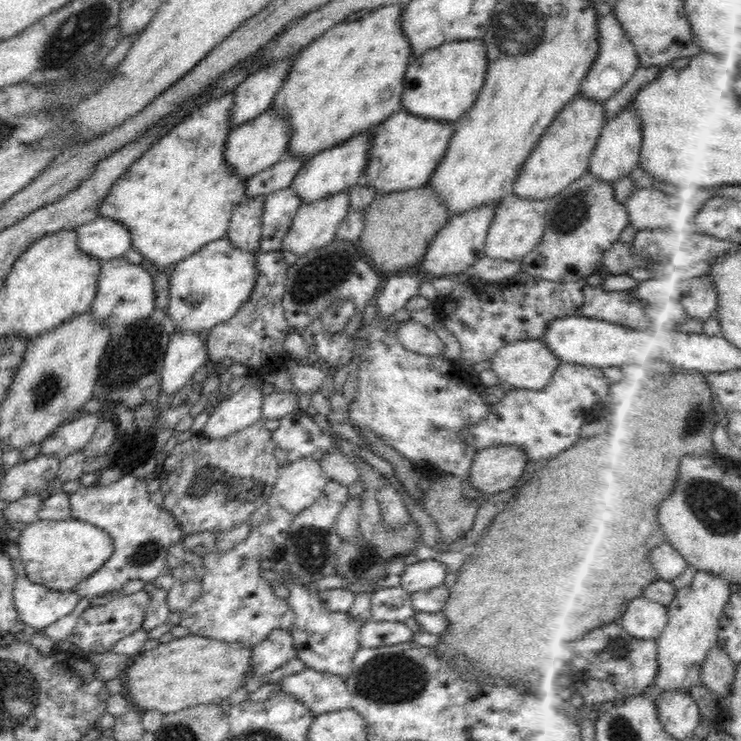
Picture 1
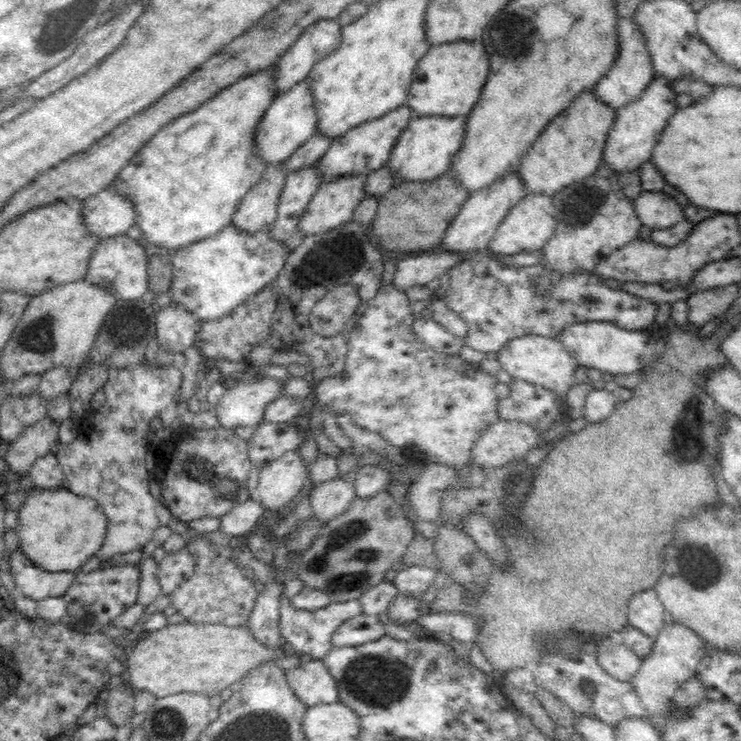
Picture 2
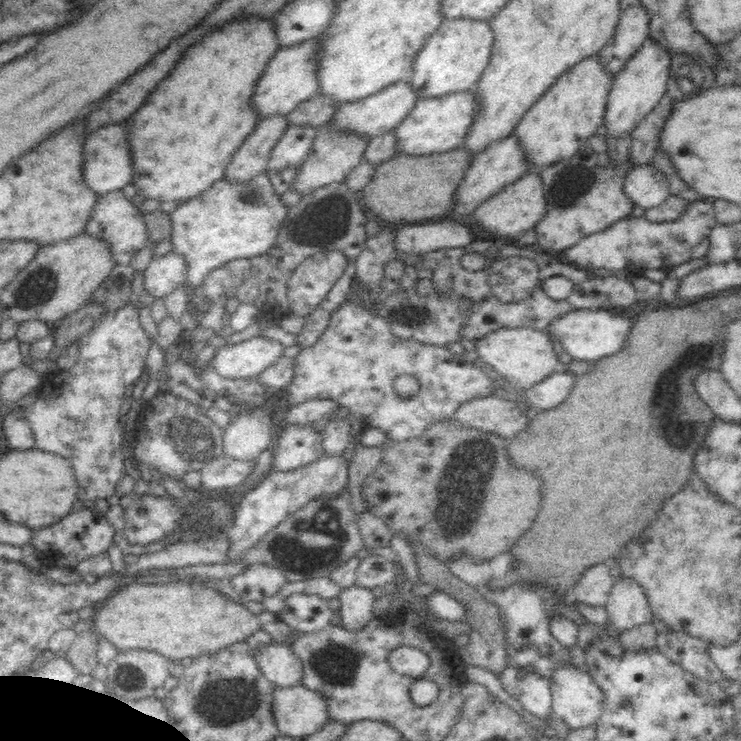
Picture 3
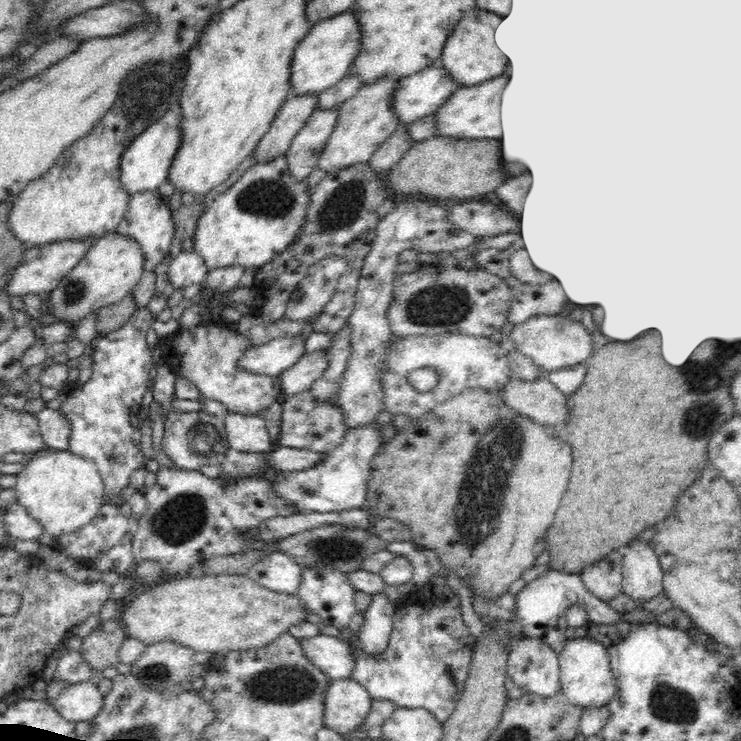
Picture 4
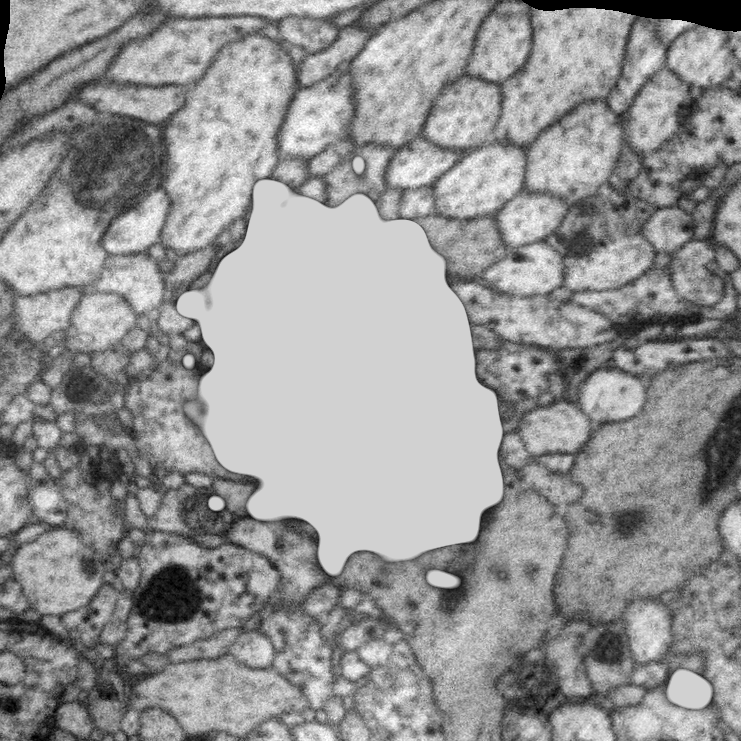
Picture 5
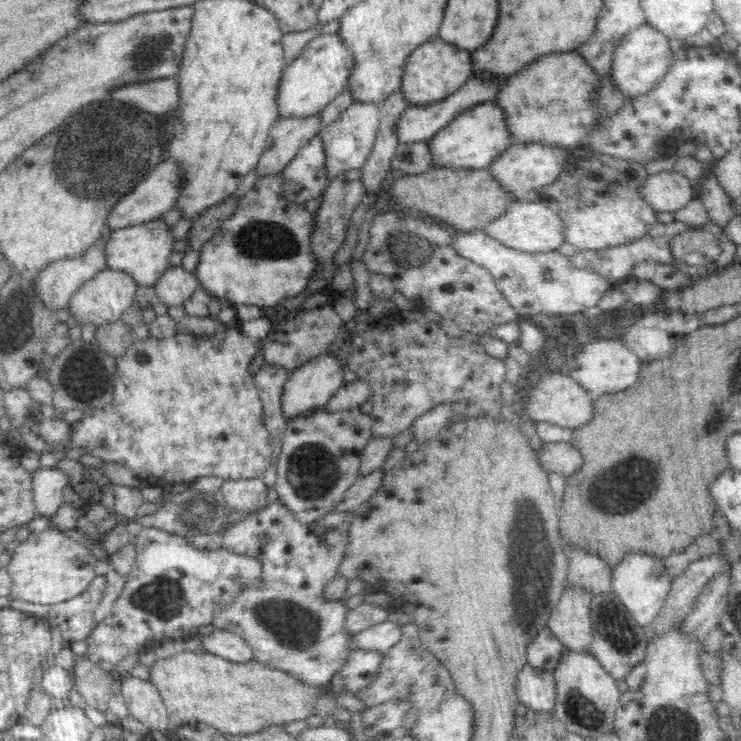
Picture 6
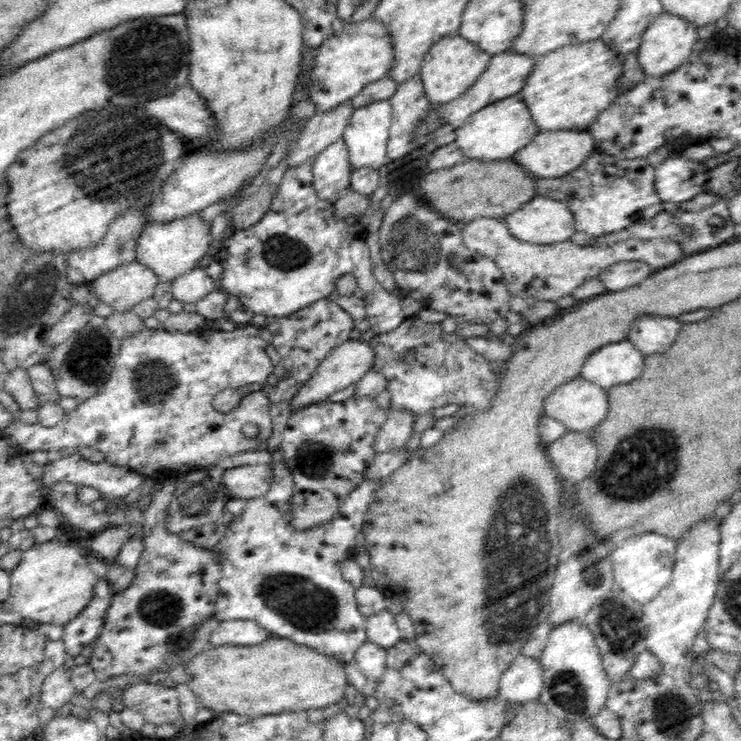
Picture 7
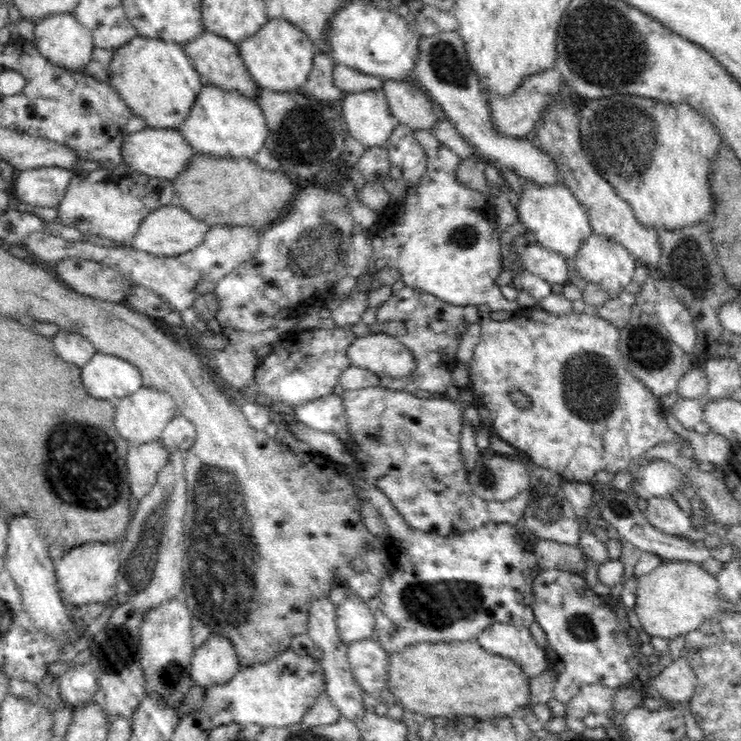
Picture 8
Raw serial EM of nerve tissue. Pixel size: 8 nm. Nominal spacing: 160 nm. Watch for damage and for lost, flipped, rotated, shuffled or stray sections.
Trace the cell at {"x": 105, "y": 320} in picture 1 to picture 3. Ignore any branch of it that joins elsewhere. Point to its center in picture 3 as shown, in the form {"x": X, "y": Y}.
{"x": 115, "y": 219}

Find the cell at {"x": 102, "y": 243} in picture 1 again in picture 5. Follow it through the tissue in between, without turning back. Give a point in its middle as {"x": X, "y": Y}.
{"x": 136, "y": 230}

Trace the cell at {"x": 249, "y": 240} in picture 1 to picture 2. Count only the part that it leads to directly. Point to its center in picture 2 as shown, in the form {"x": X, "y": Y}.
{"x": 257, "y": 210}

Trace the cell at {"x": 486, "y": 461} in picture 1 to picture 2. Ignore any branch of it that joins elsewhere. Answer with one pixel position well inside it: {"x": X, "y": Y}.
{"x": 506, "y": 440}

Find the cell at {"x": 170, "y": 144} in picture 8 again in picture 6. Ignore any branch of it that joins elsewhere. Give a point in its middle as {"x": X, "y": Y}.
{"x": 525, "y": 166}

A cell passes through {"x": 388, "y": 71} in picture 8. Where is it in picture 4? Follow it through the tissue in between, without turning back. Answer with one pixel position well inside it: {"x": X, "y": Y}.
{"x": 321, "y": 60}

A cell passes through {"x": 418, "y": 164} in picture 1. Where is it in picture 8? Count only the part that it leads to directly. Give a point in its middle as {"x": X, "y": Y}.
{"x": 220, "y": 124}

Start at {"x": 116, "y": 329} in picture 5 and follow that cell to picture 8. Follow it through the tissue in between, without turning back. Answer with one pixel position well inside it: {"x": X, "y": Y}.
{"x": 610, "y": 267}

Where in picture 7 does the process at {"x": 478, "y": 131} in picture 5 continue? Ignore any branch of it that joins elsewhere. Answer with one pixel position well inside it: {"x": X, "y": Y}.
{"x": 451, "y": 66}

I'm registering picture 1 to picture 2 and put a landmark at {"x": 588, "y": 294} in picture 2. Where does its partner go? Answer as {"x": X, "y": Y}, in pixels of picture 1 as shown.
{"x": 590, "y": 293}

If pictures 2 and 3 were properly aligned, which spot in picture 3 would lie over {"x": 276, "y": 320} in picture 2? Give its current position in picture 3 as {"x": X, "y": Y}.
{"x": 251, "y": 286}

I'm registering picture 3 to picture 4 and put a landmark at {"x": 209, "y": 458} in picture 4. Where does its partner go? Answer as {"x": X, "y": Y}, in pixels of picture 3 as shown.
{"x": 201, "y": 462}

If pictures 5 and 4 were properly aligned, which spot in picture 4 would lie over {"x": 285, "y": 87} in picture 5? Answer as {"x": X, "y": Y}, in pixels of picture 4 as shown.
{"x": 312, "y": 6}

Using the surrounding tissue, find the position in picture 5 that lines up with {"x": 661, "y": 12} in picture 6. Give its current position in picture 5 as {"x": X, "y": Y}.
{"x": 691, "y": 54}

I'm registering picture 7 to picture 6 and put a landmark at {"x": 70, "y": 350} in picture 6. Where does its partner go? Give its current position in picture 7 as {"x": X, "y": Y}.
{"x": 73, "y": 346}

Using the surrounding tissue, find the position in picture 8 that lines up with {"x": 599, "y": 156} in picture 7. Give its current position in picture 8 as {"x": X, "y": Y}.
{"x": 134, "y": 163}

